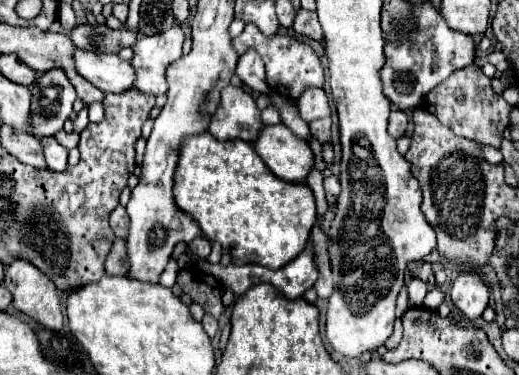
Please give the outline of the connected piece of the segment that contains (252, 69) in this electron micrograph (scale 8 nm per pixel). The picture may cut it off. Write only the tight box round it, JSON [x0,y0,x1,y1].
[236,52,270,94]

